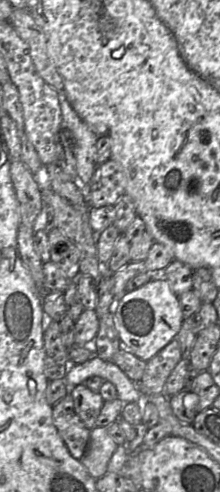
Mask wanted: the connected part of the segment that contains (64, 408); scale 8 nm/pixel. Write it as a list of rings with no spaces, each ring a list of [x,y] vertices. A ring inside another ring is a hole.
[[[69,393],[52,407],[52,421],[70,455],[81,461],[89,446],[91,430],[84,426],[75,412]]]

